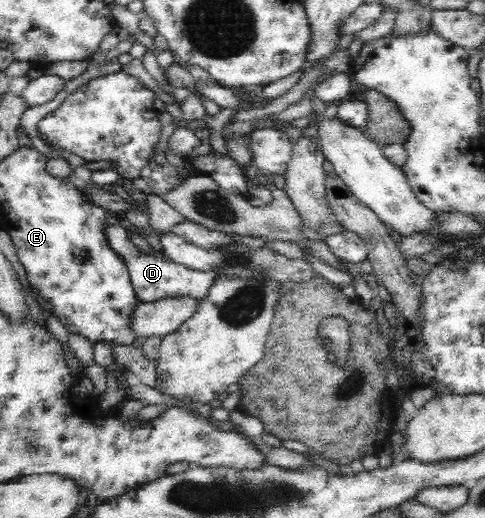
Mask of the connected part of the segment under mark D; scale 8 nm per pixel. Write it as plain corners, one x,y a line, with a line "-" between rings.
122,224
113,225
108,229
108,240
111,247
119,256
123,257
128,265
135,293
139,297
139,302
150,303
156,300
172,297
172,296
190,296
199,300
204,299
210,291
211,286
215,282
215,273
197,272
189,268
175,264
167,255
156,252
151,249
149,251
139,250
131,241
130,233
124,229

